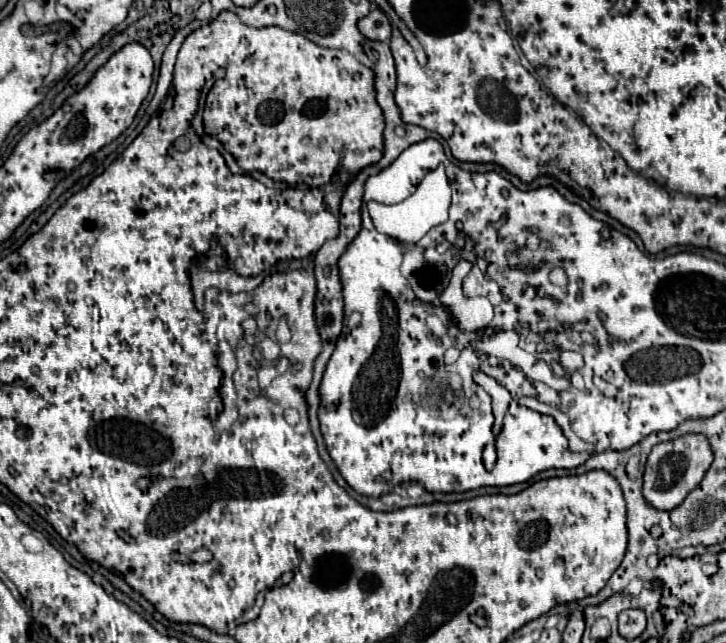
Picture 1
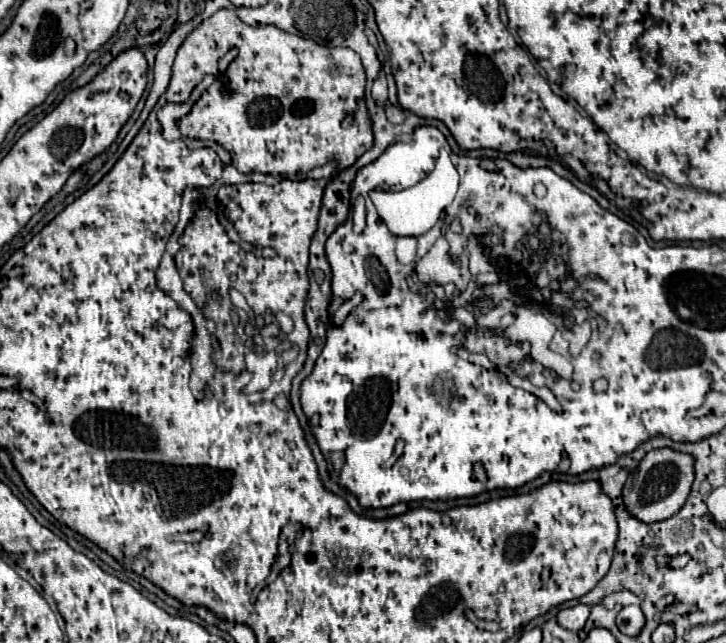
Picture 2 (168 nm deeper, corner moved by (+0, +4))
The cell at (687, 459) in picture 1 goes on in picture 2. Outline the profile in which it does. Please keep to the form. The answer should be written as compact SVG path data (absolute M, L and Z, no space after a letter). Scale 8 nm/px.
M658 449L650 451L646 459L638 465L636 471L632 471L624 483L622 489L622 499L626 511L642 521L642 523L656 523L672 517L682 509L686 503L686 497L690 495L690 487L694 481L694 459L690 455L682 455L678 451L670 449Z

